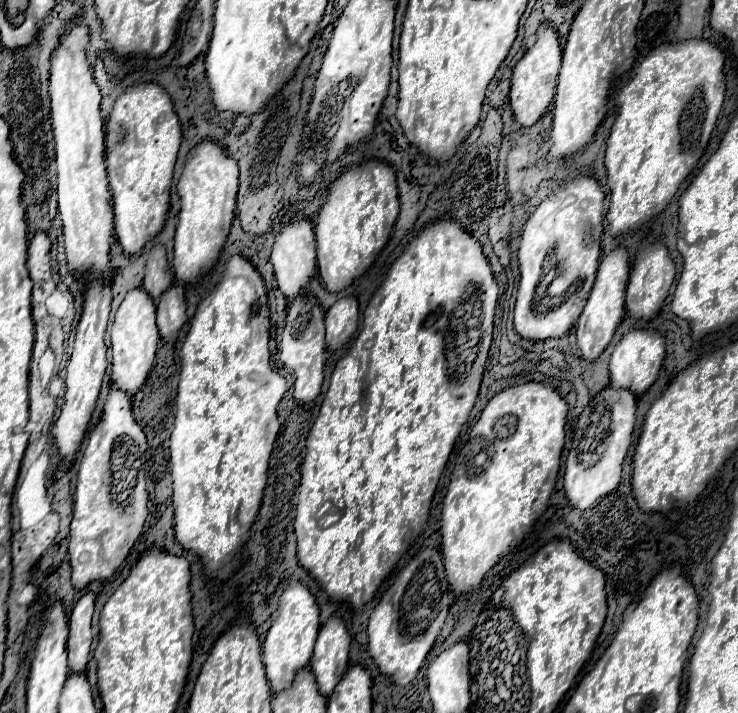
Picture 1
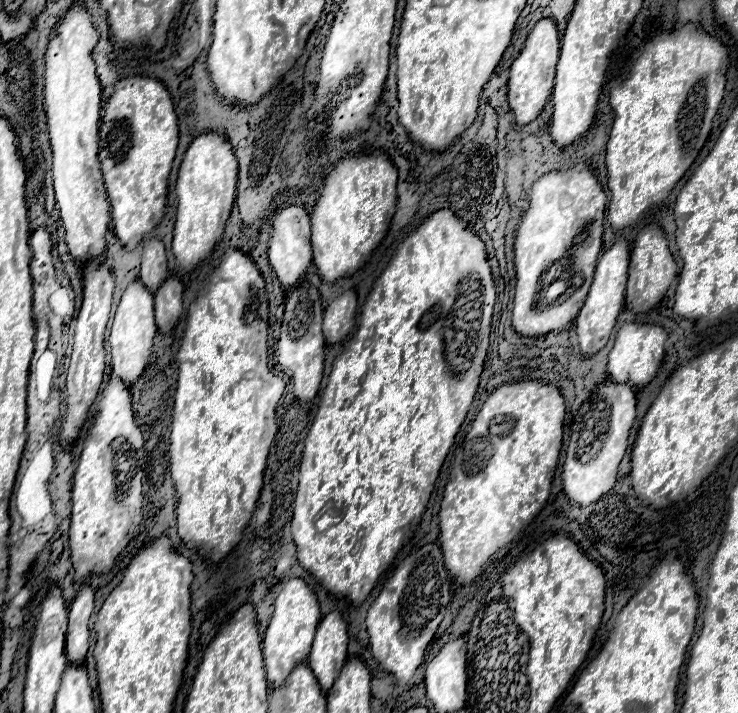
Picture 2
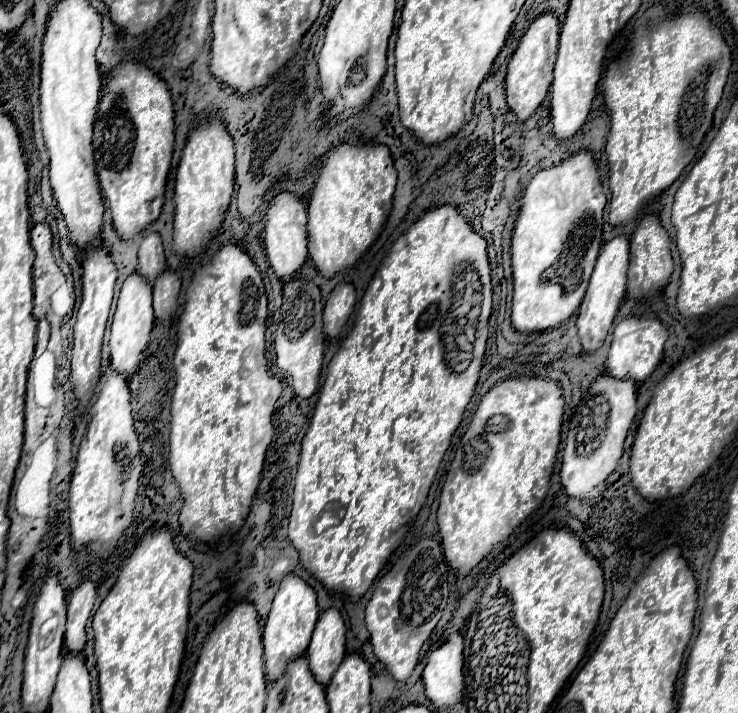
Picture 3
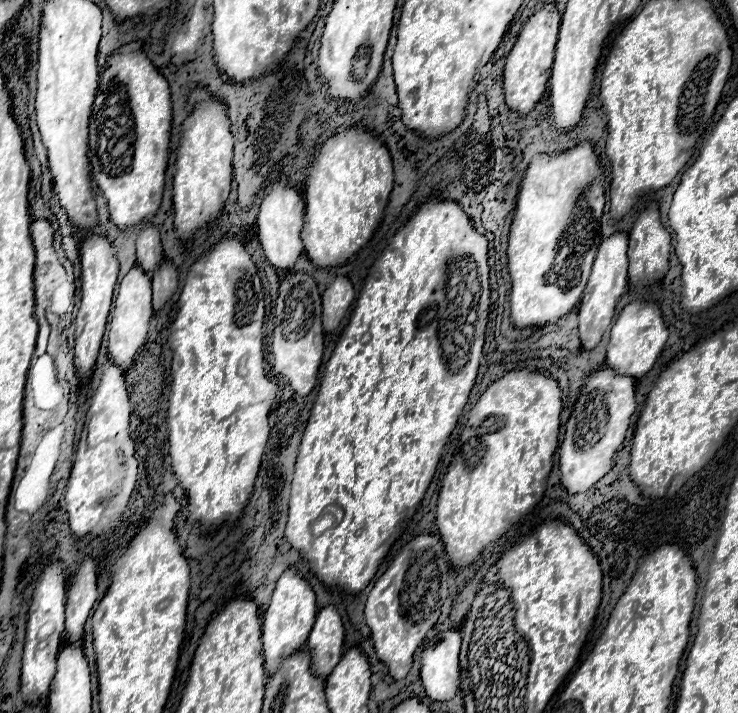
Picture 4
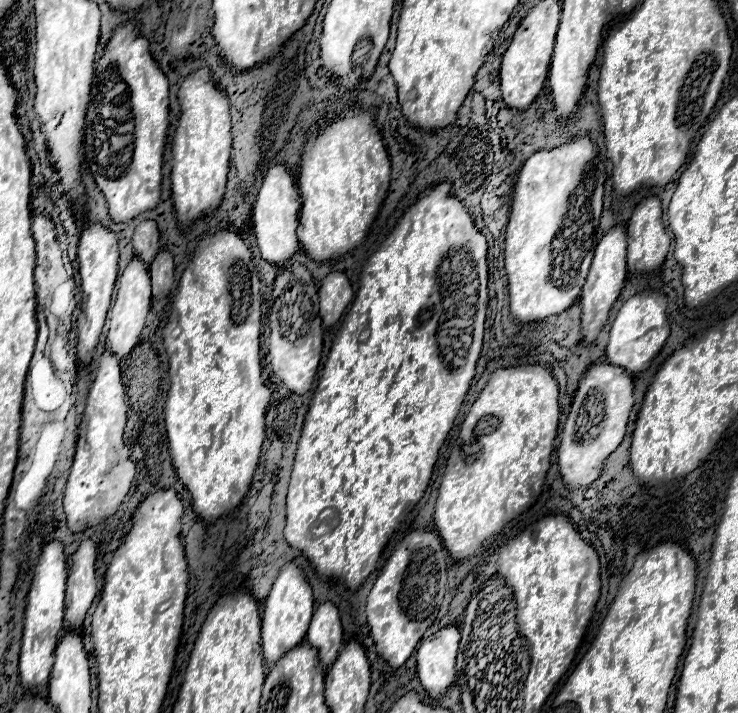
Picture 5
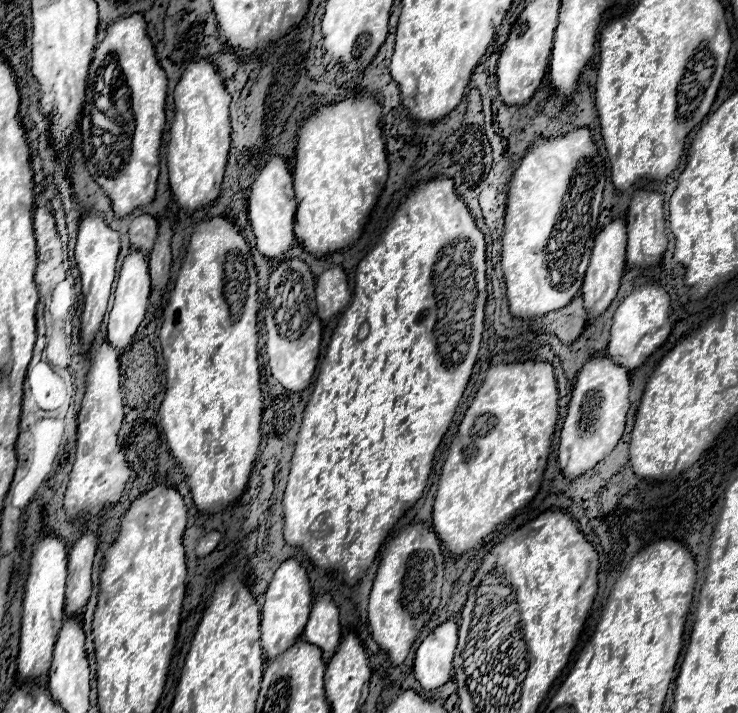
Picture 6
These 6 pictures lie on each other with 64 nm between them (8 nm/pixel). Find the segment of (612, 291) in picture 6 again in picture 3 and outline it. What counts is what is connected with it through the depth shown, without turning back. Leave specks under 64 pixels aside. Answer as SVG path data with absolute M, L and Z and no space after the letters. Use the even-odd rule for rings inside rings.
M616 236L600 248L588 290L578 308L576 326L578 326L578 336L580 336L584 352L594 352L602 346L602 342L614 322L614 316L618 312L620 300L626 294L626 272L628 272L628 238Z

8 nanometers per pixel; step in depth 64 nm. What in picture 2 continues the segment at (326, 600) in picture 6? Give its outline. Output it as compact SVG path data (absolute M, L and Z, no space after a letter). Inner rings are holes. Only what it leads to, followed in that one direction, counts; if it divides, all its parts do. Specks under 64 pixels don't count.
M334 610L320 620L308 656L308 664L324 692L330 690L334 678L340 674L346 662L346 648L348 648L346 622L342 620L342 614Z

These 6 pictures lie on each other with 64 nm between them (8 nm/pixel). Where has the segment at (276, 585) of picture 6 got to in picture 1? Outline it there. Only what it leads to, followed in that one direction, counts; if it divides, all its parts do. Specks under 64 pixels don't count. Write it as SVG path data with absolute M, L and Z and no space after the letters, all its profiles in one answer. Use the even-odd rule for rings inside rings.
M292 582L278 600L278 618L270 626L266 640L264 640L264 664L266 664L266 678L274 692L286 690L294 680L294 674L308 666L310 654L314 650L314 642L320 630L320 610L316 598L302 582Z

